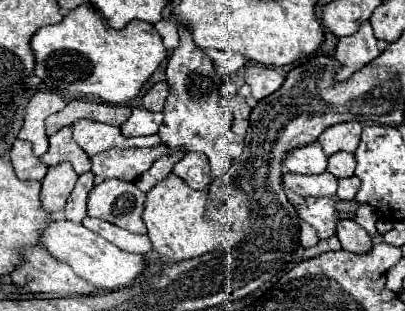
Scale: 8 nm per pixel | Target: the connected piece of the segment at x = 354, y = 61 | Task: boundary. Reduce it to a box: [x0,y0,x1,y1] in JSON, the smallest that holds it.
[334,20,380,80]

